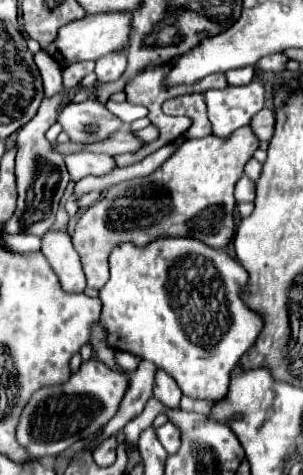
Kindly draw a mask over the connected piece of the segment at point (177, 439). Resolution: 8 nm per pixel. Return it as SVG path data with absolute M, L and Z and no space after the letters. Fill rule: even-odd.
M169 420L167 424L155 428L155 434L159 438L159 442L163 444L163 448L169 452L169 454L175 454L181 446L181 430Z

